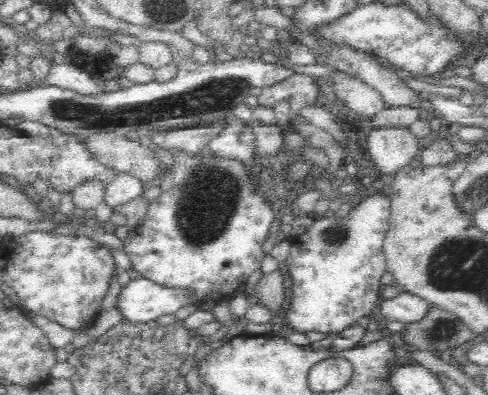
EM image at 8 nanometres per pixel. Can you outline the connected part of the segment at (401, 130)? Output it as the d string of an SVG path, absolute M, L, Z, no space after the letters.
M402 124L376 125L365 138L365 145L380 174L390 175L410 164L419 152L417 142L409 126Z

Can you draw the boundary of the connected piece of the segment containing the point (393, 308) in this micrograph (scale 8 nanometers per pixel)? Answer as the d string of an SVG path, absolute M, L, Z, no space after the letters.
M398 292L391 299L382 299L381 313L388 320L412 324L422 320L434 304L422 297L406 292Z

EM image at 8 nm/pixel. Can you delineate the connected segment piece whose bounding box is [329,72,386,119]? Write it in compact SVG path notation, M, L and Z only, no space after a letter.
M336 72L336 77L330 77L329 81L334 84L334 91L344 105L363 118L372 119L386 107L380 94L360 79L352 79L346 74Z

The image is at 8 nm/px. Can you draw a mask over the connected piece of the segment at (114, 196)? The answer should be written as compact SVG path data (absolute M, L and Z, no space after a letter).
M112 172L112 178L108 180L105 191L106 204L113 208L116 204L134 200L136 196L142 195L147 185L136 174Z

